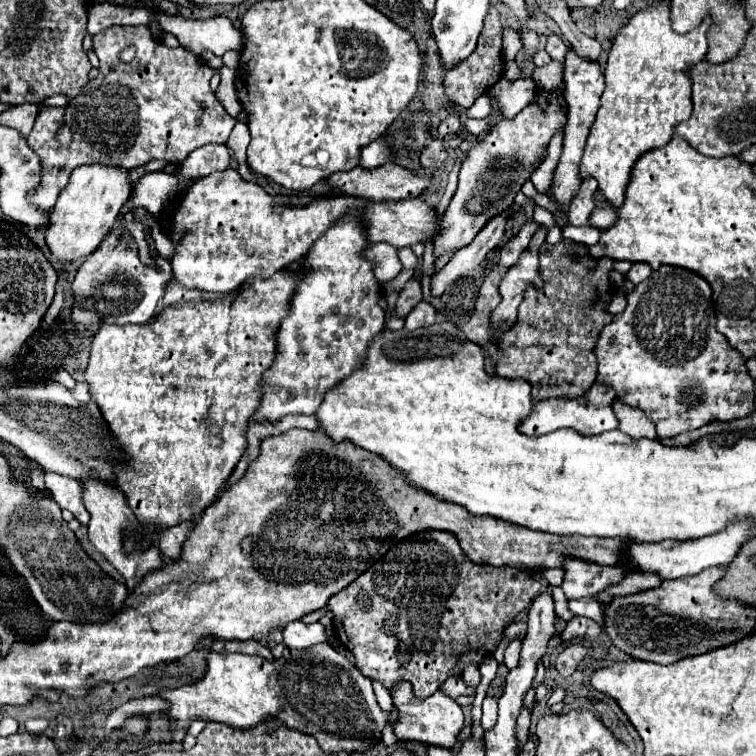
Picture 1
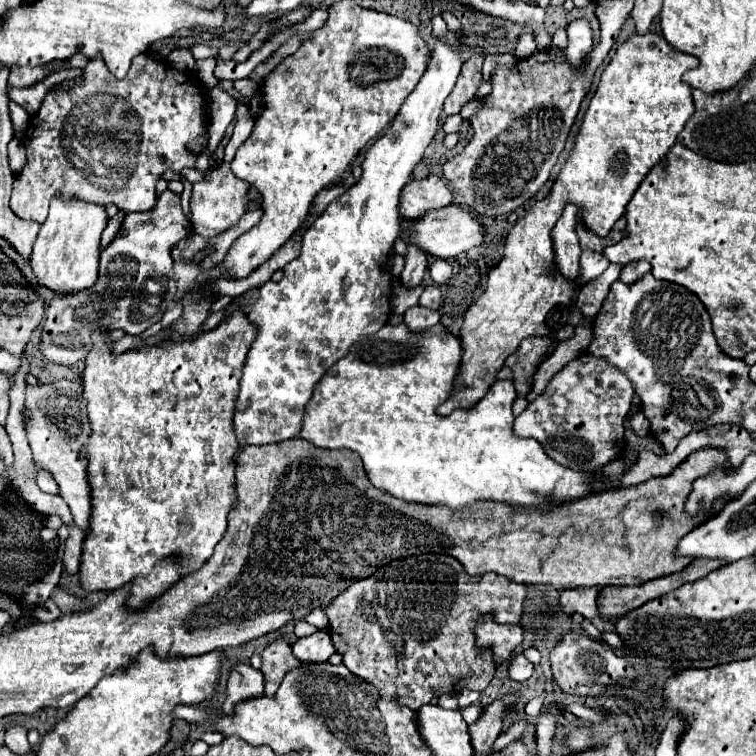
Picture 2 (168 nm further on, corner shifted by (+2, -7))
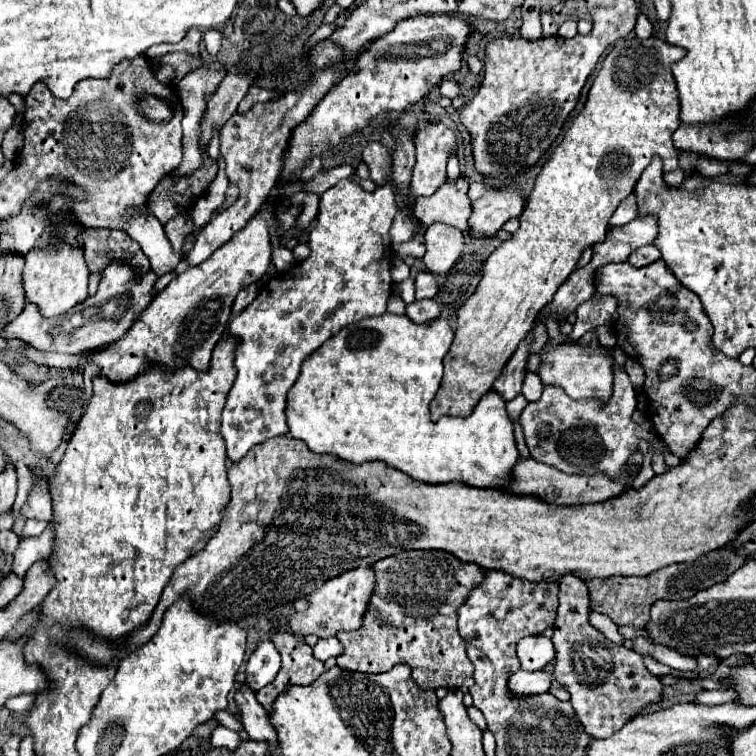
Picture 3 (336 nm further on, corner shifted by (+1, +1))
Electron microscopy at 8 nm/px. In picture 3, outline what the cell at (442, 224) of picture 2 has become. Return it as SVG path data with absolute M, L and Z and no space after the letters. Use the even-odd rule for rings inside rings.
M472 183L468 197L472 207L468 225L472 235L478 239L494 237L508 219L520 217L524 209L524 193L514 185L494 189L486 183Z

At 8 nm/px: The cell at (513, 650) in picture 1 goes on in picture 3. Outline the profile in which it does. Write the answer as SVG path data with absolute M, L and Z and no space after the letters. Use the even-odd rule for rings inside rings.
M544 635L524 637L518 647L518 659L524 671L542 671L548 663L554 661L554 643Z

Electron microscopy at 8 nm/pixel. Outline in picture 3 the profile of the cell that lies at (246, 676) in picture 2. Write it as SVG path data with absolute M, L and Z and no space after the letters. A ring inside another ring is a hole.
M242 683L240 689L234 693L234 701L240 711L240 723L244 725L244 731L248 733L248 737L256 741L268 741L270 753L274 755L278 745L276 733L268 721L268 711L256 699L256 691L246 683Z

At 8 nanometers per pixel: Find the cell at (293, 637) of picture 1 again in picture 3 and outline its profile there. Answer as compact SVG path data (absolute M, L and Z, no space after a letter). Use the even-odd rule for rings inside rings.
M336 637L318 639L318 643L314 645L314 657L320 661L326 661L328 657L338 657L340 653L342 653L342 645Z

